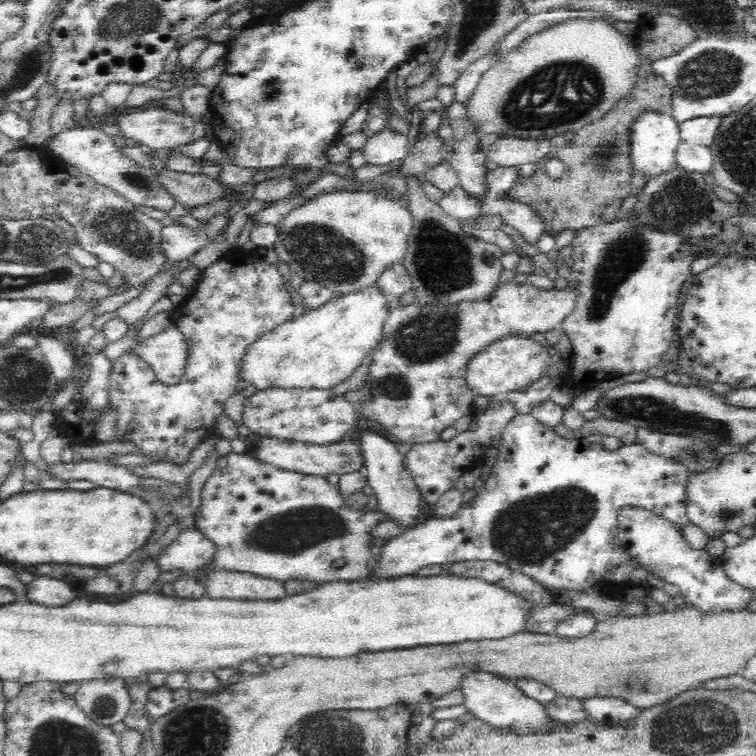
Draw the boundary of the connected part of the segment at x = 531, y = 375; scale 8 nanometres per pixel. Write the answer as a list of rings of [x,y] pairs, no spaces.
[[[507,337],[470,360],[466,379],[478,395],[503,397],[508,392],[520,390],[539,381],[542,376],[547,376],[550,362],[552,356],[540,342],[529,337]]]

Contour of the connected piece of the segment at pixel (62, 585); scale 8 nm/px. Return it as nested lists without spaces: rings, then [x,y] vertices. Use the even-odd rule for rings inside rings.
[[[36,576],[34,582],[26,584],[26,592],[27,600],[47,607],[66,606],[76,599],[76,590],[69,582],[60,582],[46,576]]]

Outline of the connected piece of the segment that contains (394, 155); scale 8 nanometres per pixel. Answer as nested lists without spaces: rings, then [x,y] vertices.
[[[382,128],[374,136],[367,138],[362,148],[363,157],[368,164],[387,165],[396,160],[403,160],[408,154],[414,137],[406,137],[392,129]]]

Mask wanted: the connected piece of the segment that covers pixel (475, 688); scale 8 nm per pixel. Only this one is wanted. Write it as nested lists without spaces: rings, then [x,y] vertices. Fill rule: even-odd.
[[[468,669],[460,679],[460,688],[464,695],[463,703],[467,711],[493,727],[510,727],[519,734],[535,733],[548,723],[551,718],[545,715],[543,705],[528,698],[517,686],[506,677],[482,669]]]

